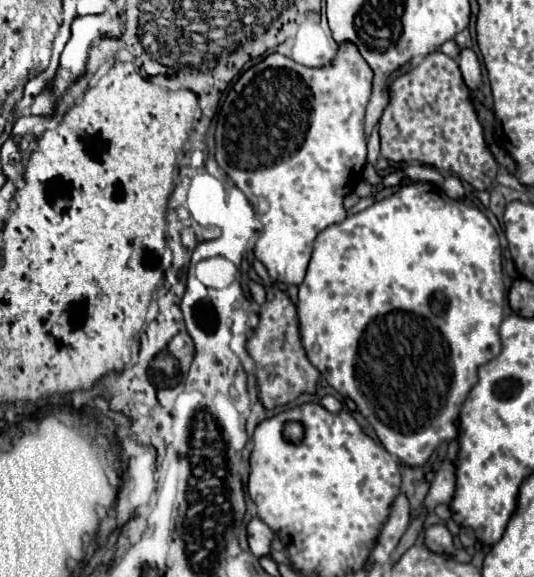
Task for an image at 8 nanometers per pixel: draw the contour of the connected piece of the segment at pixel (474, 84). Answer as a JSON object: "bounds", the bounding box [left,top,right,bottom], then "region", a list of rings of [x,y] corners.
{"bounds":[459,50,481,90],"region":[[[461,50],[459,68],[463,72],[463,80],[471,90],[481,90],[481,66],[473,50]]]}

